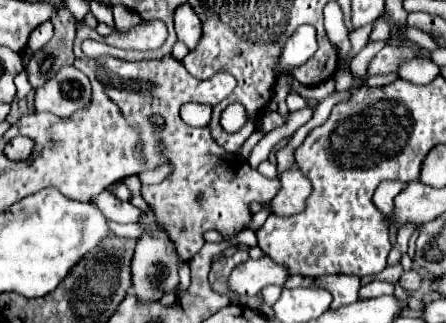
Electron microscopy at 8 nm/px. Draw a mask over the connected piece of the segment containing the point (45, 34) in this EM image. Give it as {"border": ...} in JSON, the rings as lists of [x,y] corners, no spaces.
{"border":[[[43,22],[39,28],[35,28],[35,32],[31,32],[27,46],[35,52],[35,50],[43,48],[51,40],[51,36],[53,36],[53,26],[49,22]]]}

